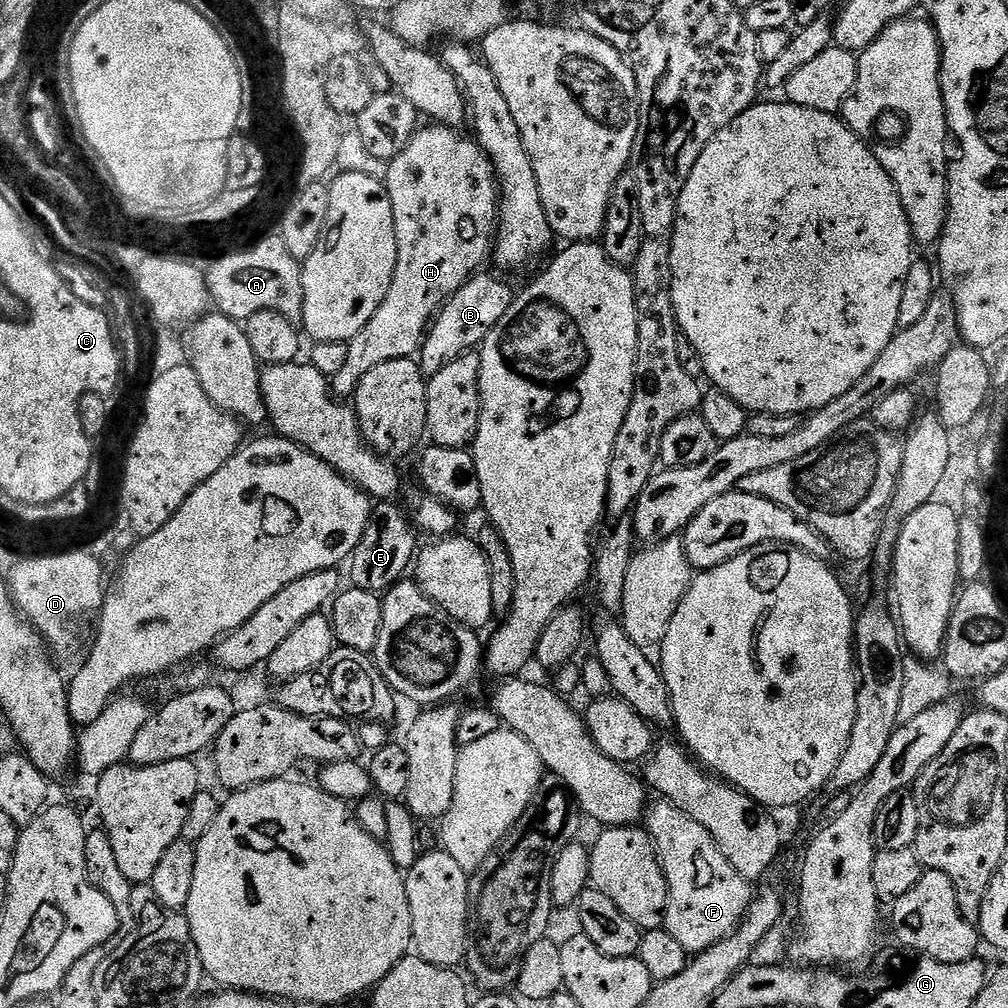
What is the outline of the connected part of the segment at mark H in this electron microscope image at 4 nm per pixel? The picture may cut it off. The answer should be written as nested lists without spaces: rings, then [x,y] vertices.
[[[435,122],[427,126],[429,128],[417,130],[410,146],[406,146],[406,150],[402,150],[402,154],[387,165],[386,187],[390,206],[394,210],[394,230],[398,242],[396,269],[390,290],[386,290],[386,298],[382,298],[382,306],[378,306],[374,318],[358,330],[354,339],[348,341],[346,367],[330,378],[332,391],[340,398],[355,397],[362,378],[366,378],[374,366],[415,357],[436,313],[444,307],[444,301],[477,275],[483,269],[480,267],[484,259],[487,256],[489,259],[494,252],[500,218],[500,186],[488,153],[471,135],[463,136],[463,131]]]

